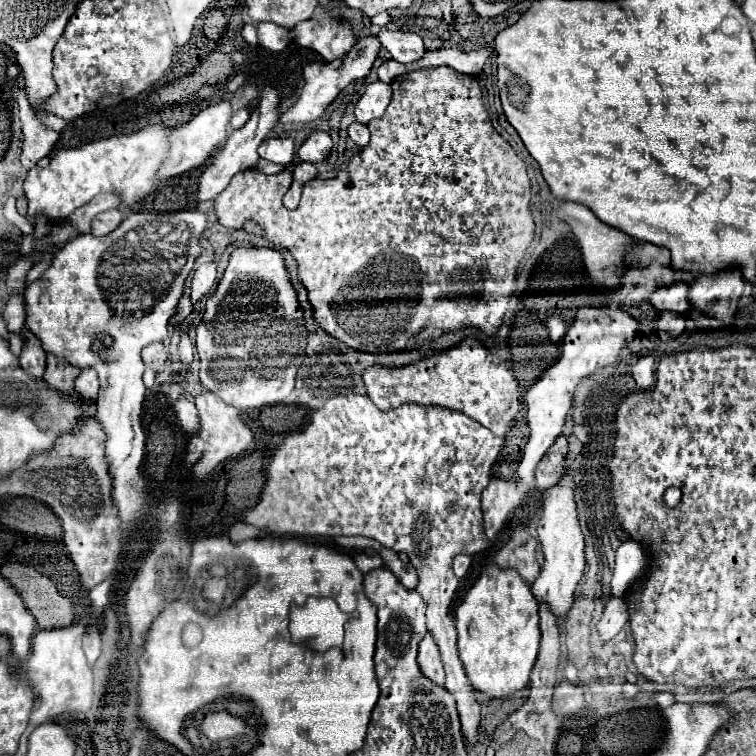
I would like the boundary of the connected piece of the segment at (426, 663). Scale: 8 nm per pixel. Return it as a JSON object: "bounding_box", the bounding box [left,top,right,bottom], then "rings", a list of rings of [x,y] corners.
{"bounding_box":[417,634,445,686],"rings":[[[429,634],[419,644],[417,664],[419,664],[425,678],[435,682],[437,686],[445,684],[445,670],[443,670],[443,664],[439,660],[439,648],[435,648],[435,640]]]}

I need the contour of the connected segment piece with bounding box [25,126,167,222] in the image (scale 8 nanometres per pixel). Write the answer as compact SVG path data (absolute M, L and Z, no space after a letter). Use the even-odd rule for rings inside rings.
M147 126L127 136L111 136L79 148L59 150L47 168L33 168L25 180L25 196L29 200L29 218L45 214L49 220L65 220L73 210L87 204L99 192L121 192L127 206L147 196L159 182L153 180L161 160L167 156L167 128Z

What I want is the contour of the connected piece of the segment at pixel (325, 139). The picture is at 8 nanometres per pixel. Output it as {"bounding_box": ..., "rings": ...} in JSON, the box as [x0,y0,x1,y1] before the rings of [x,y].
{"bounding_box":[297,132,333,164],"rings":[[[313,132],[313,134],[301,144],[301,148],[297,150],[297,156],[299,156],[303,162],[315,164],[315,162],[321,162],[321,160],[325,160],[325,158],[329,156],[331,146],[333,146],[333,142],[331,142],[329,132]]]}

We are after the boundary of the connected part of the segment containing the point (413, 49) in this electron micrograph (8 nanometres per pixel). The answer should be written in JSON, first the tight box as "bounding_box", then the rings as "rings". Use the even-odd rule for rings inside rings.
{"bounding_box":[377,30,425,62],"rings":[[[381,30],[377,36],[379,36],[381,44],[391,52],[393,60],[397,60],[397,62],[415,62],[425,54],[423,38],[415,32]]]}

